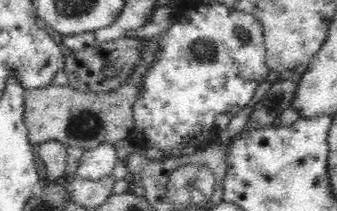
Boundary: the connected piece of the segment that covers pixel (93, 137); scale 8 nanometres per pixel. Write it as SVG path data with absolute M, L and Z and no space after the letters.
M147 37L142 39L143 49L131 77L115 90L93 94L54 84L25 90L24 123L30 132L30 144L34 146L56 141L84 151L106 143L115 145L125 139L133 129L133 105L143 90L141 81L148 69L145 52L150 49L152 41Z

